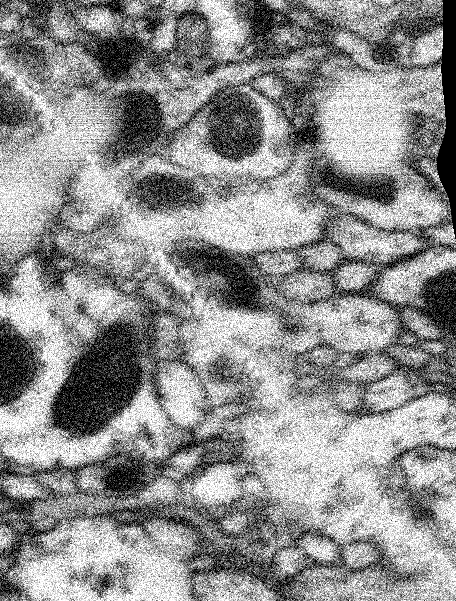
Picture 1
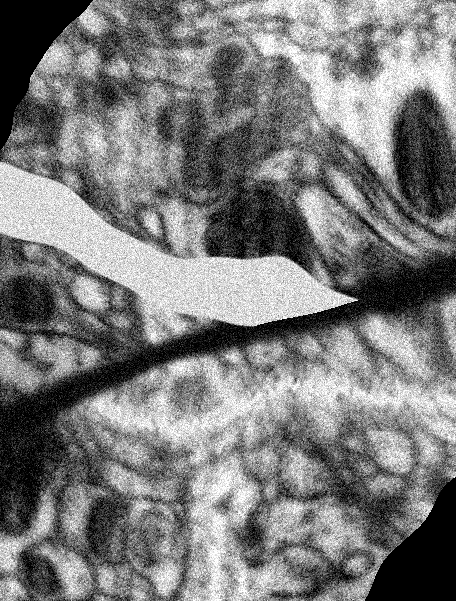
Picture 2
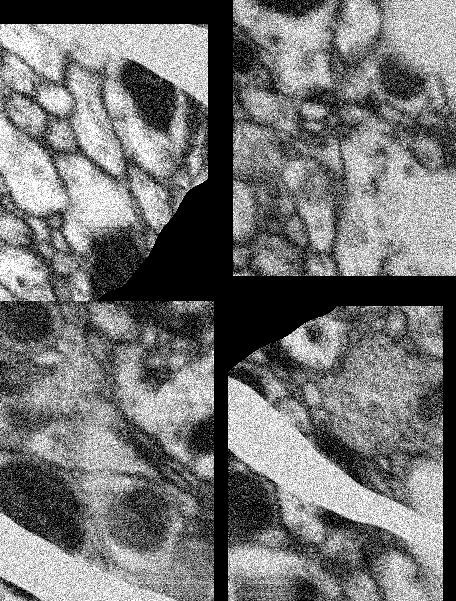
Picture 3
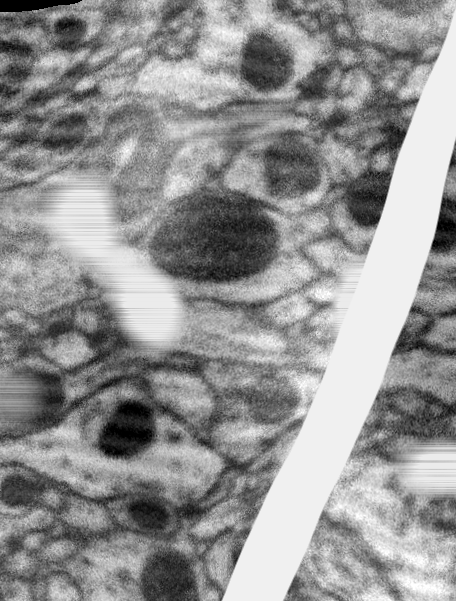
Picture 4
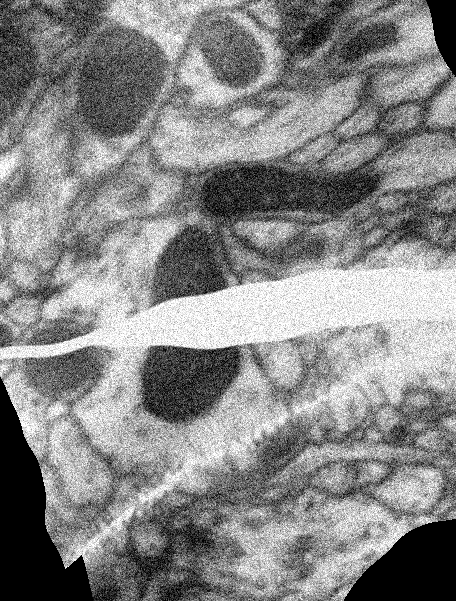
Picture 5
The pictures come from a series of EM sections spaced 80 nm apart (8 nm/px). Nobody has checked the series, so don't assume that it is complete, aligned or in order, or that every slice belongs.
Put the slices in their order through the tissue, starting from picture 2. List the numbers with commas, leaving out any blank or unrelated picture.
2, 4, 3, 1, 5

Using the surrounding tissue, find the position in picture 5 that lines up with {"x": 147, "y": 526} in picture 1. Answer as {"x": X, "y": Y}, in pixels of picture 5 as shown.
{"x": 315, "y": 478}

